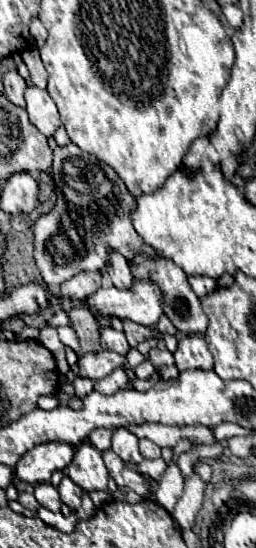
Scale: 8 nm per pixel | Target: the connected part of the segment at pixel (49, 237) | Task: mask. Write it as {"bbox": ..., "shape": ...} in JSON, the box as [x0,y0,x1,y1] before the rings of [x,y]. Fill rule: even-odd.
{"bbox":[35,144,157,286],"shape":[[[75,144],[53,150],[53,180],[57,188],[57,206],[35,222],[35,260],[47,286],[61,286],[83,270],[103,270],[107,264],[107,246],[131,258],[137,252],[157,256],[143,244],[135,232],[129,212],[135,198],[127,192],[115,170]]]}

